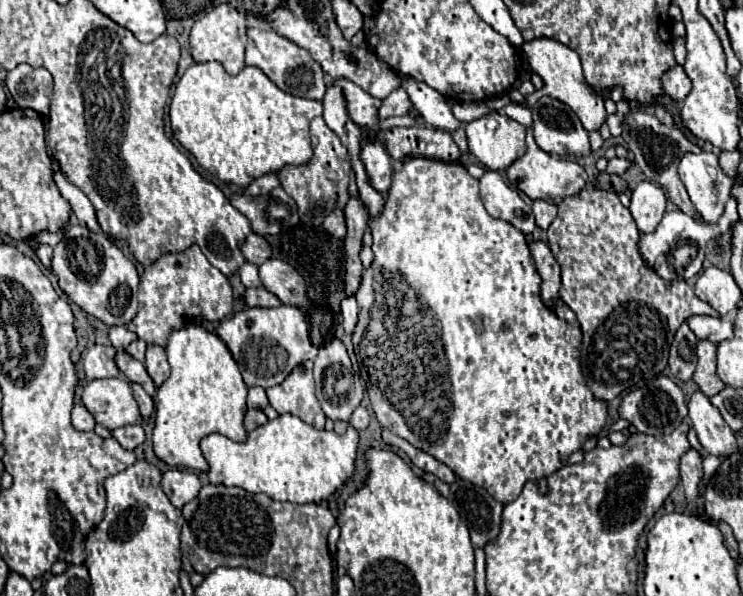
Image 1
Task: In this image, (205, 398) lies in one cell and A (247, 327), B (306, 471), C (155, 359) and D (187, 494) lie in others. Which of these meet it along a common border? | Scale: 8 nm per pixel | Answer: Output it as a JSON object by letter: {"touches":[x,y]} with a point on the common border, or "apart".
{"A":{"touches":[232,356]},"B":{"touches":[218,433]},"C":{"touches":[169,366]},"D":{"touches":[184,468]}}

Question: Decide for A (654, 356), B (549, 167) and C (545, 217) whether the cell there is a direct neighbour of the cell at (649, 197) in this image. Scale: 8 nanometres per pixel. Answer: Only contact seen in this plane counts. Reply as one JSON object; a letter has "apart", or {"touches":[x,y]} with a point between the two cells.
{"A":{"touches":[633,219]},"B":"apart","C":"apart"}

